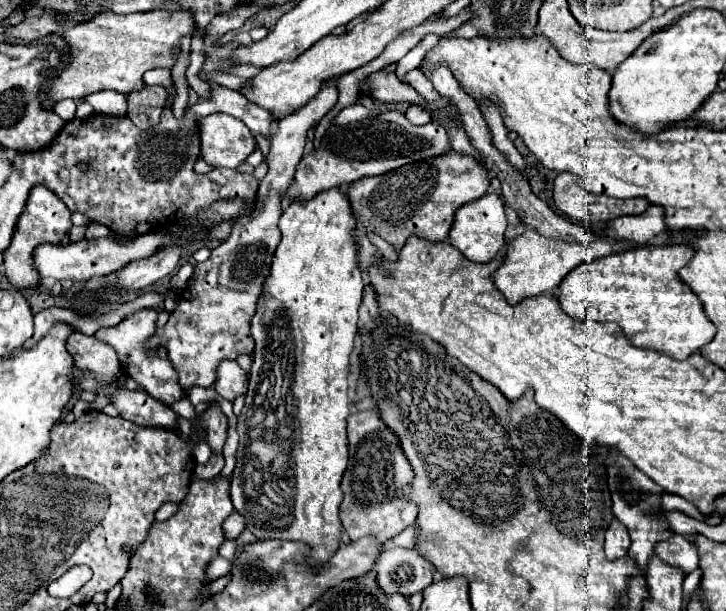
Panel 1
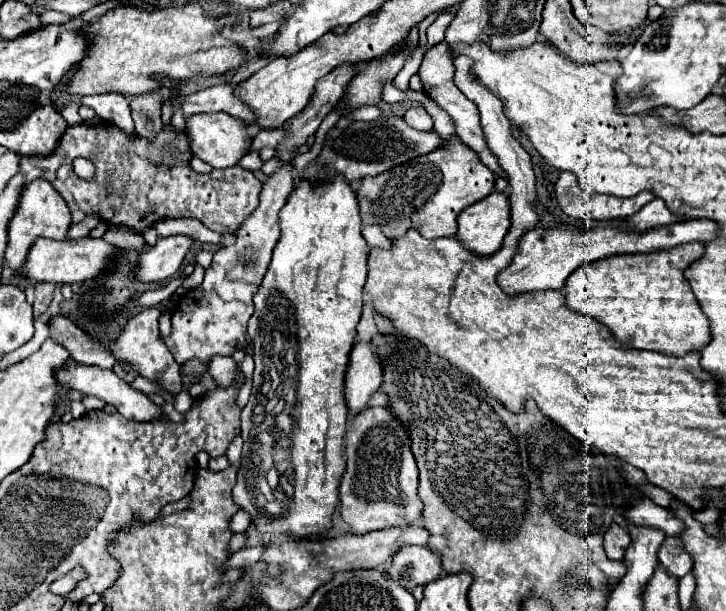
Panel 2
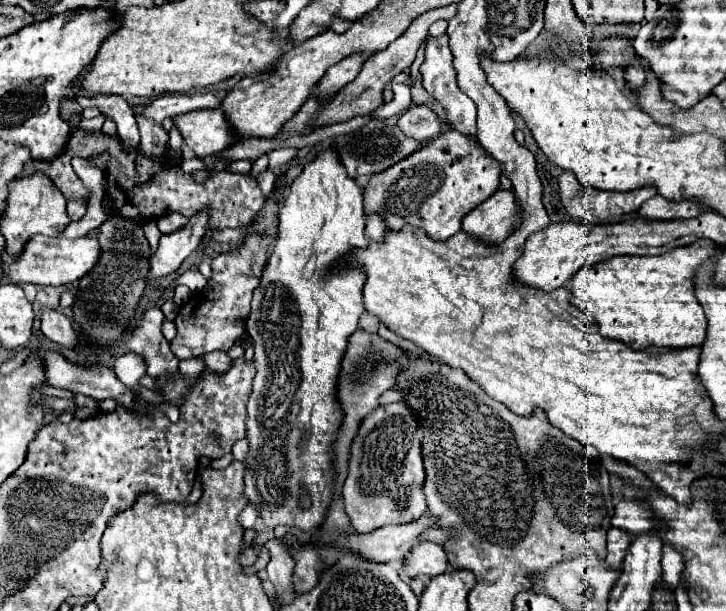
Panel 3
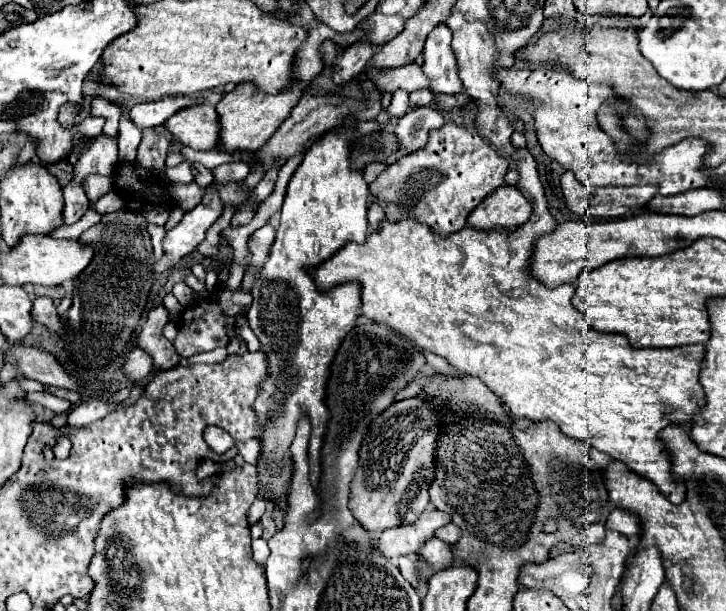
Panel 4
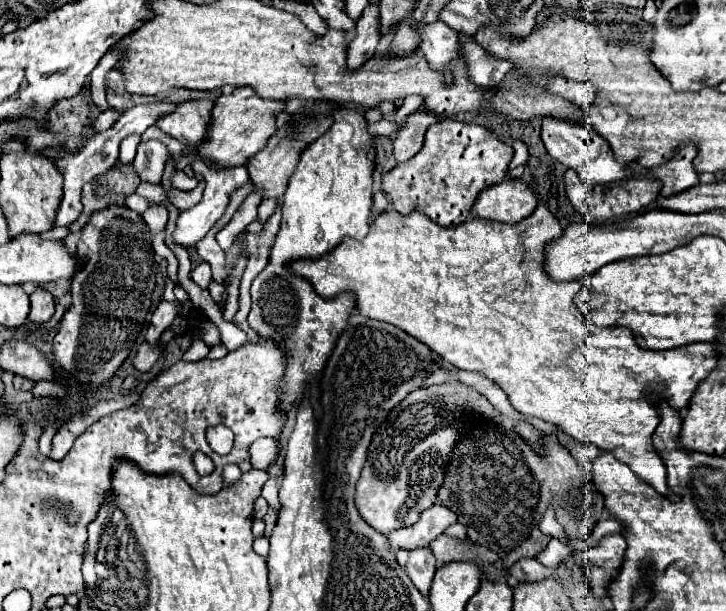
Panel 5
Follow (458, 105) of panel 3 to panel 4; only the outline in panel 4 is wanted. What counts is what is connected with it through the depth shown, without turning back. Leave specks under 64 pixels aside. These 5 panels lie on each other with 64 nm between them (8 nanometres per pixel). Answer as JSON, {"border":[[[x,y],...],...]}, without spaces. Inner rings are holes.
{"border":[[[438,24],[426,38],[424,44],[424,74],[432,80],[432,92],[440,94],[456,94],[462,90],[462,82],[458,78],[456,54],[450,48],[452,32],[446,24]]]}

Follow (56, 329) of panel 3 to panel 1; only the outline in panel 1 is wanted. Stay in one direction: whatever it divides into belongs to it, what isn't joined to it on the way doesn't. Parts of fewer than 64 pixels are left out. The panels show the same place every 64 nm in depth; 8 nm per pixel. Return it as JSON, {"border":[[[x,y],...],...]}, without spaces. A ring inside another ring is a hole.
{"border":[[[74,330],[68,336],[66,348],[74,358],[74,364],[84,372],[92,372],[100,382],[112,382],[122,374],[116,352],[94,336]]]}

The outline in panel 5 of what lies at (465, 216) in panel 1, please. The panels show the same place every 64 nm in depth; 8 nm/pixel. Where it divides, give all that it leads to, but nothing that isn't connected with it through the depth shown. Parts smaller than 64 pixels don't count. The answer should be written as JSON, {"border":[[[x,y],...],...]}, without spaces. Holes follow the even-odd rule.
{"border":[[[506,178],[482,190],[472,214],[478,218],[516,224],[528,218],[538,206],[538,196],[526,178]]]}

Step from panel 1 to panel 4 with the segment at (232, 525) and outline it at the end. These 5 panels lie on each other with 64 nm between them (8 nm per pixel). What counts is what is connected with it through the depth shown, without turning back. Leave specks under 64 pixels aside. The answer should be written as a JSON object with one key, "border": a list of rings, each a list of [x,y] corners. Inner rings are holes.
{"border":[[[256,498],[256,502],[250,506],[250,512],[248,512],[248,522],[254,524],[262,518],[262,514],[266,512],[266,500],[264,498]]]}

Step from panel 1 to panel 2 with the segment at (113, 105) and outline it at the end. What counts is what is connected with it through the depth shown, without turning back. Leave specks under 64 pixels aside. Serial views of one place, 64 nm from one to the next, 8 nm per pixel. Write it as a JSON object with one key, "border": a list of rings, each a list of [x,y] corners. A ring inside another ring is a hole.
{"border":[[[122,94],[84,96],[82,105],[92,108],[100,117],[126,134],[134,134],[134,120],[130,116],[130,104]]]}

